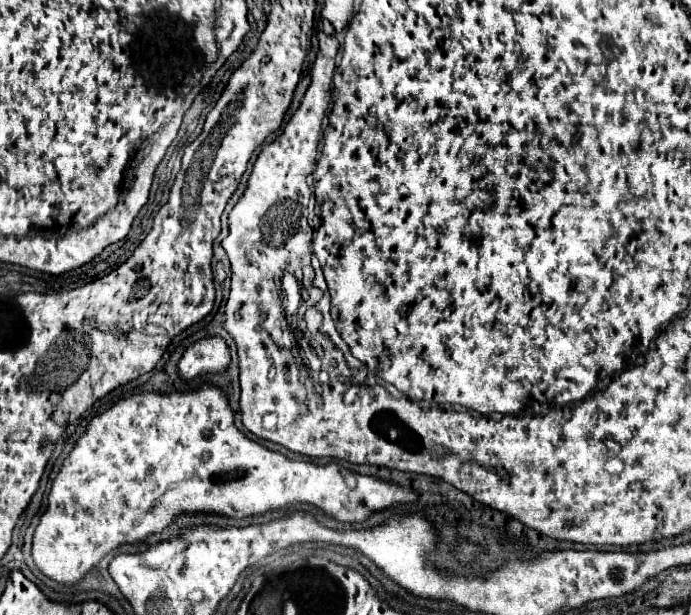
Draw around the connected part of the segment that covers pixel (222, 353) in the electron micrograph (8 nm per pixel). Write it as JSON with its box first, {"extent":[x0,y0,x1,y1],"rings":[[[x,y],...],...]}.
{"extent":[178,337,230,383],"rings":[[[206,337],[192,343],[178,361],[178,379],[188,383],[202,375],[224,373],[230,369],[230,347],[222,337]]]}

